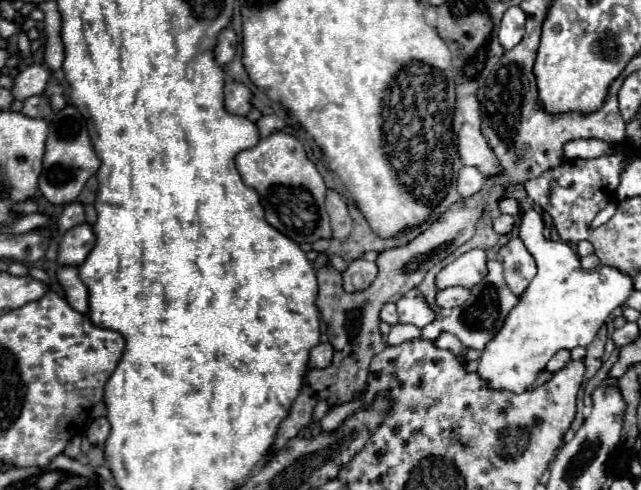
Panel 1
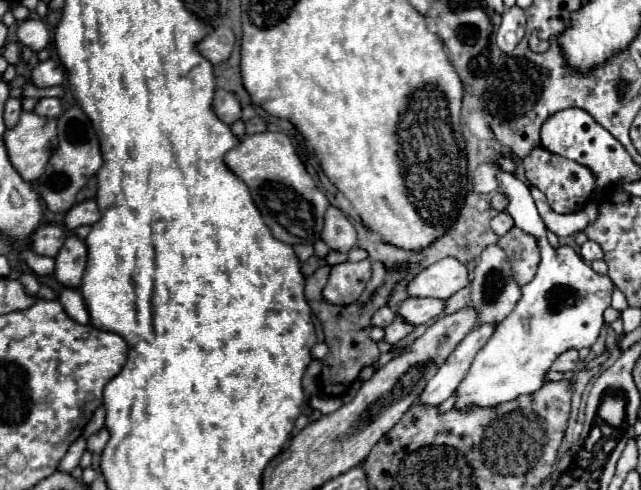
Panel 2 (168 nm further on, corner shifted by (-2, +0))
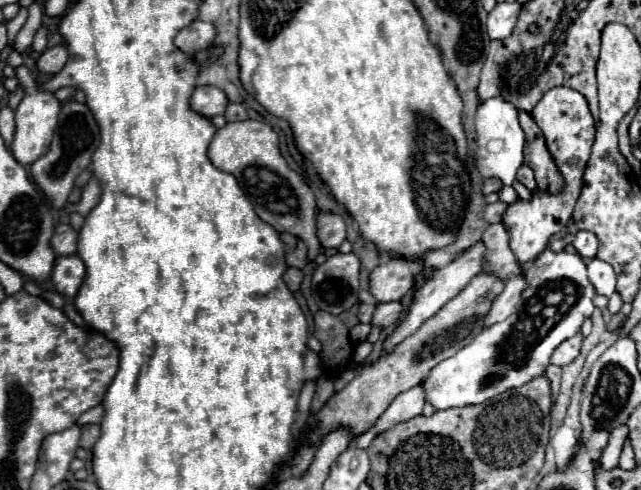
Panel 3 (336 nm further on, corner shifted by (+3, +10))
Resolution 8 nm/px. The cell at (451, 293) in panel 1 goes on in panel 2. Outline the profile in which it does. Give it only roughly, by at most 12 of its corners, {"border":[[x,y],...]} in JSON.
{"border":[[409,297],[397,307],[409,323],[439,317],[443,299]]}

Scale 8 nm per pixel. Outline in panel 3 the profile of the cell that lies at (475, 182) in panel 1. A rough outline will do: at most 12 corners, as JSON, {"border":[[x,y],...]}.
{"border":[[502,95],[476,111],[476,165],[512,185],[524,159],[518,109]]}

